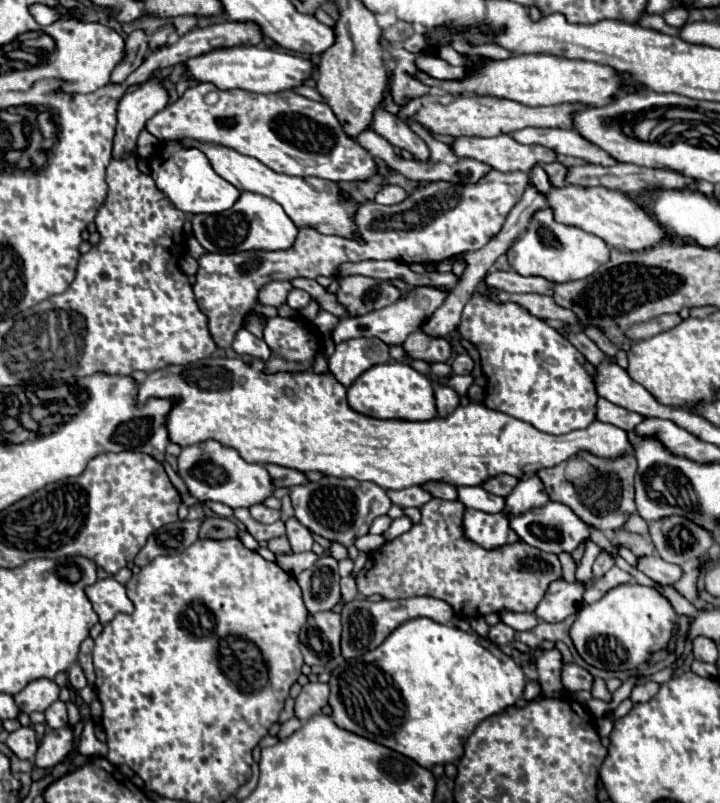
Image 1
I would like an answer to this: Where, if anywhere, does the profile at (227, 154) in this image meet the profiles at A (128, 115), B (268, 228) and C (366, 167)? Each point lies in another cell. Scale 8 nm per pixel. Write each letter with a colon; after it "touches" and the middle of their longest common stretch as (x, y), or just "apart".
A: apart
B: touches (275, 202)
C: touches (259, 160)

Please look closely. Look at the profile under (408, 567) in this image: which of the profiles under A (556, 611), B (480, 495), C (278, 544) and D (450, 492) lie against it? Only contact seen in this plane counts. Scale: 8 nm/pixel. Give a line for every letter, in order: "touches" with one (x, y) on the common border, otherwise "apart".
A: touches (545, 591)
B: touches (462, 503)
C: apart
D: touches (444, 498)

